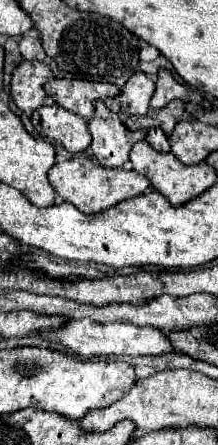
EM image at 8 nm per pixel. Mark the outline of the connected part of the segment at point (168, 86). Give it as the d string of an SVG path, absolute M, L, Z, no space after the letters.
M159 69L157 73L157 91L151 99L151 107L153 109L161 109L167 103L171 103L173 99L179 99L187 93L187 87L181 85L167 69Z

